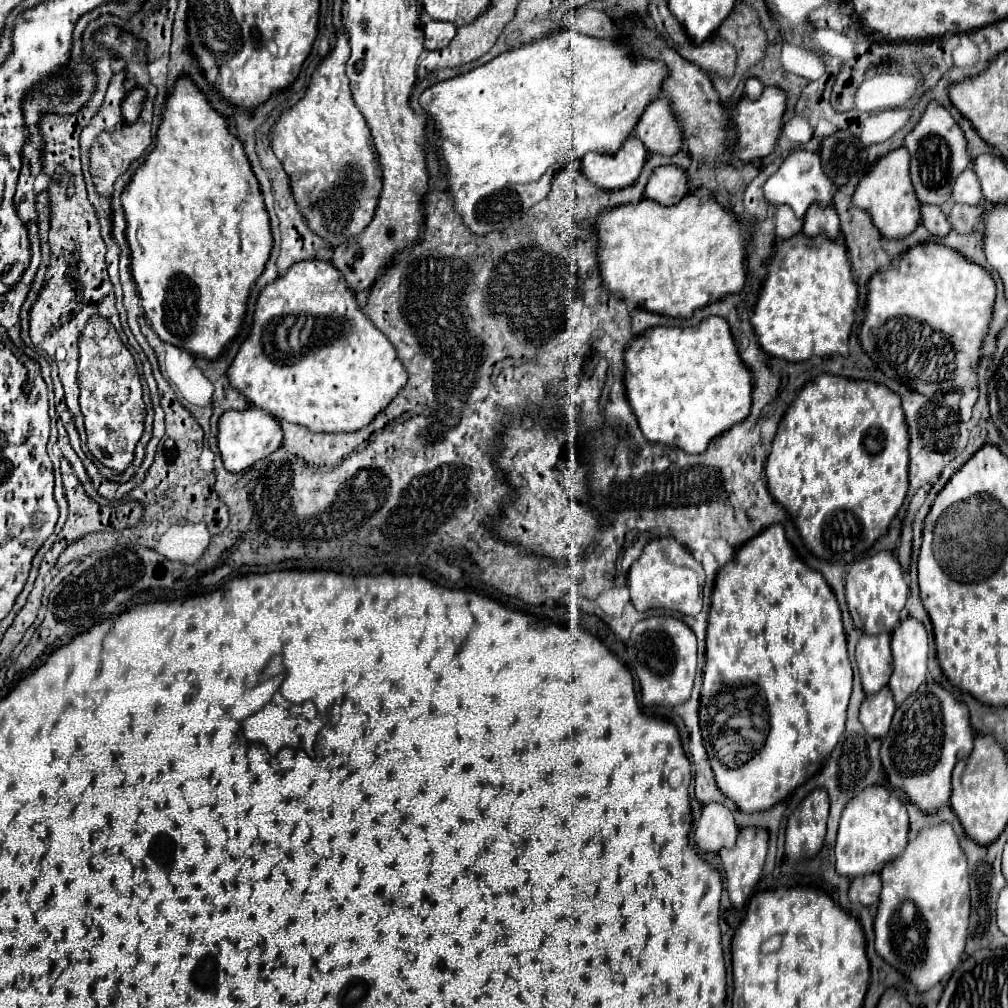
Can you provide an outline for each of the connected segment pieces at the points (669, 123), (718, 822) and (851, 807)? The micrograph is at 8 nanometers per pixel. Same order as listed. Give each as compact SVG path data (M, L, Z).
M660 97L646 107L632 135L640 137L650 153L660 155L676 155L684 143L682 125L676 123L672 105L668 103L668 99L662 101Z
M708 803L702 809L702 817L694 831L694 841L698 849L708 853L718 853L722 847L732 847L738 837L738 827L734 823L732 811L722 803Z
M868 787L842 811L836 839L836 871L854 879L868 873L880 873L882 867L902 855L908 843L908 813L904 803L884 787Z

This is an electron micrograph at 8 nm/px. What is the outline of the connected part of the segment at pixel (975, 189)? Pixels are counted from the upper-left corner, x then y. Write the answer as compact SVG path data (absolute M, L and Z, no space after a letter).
M972 169L964 171L964 175L960 175L954 183L954 201L958 203L968 203L968 205L976 205L984 199L982 189L980 189L980 181L976 177L976 173Z

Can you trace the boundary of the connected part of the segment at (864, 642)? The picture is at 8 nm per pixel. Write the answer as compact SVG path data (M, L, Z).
M862 635L856 647L856 663L862 677L862 687L868 695L884 689L892 675L890 635Z

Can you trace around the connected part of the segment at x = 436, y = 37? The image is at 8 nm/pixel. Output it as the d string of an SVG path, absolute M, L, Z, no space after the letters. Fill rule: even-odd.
M428 21L424 25L424 47L428 51L442 49L454 39L454 33L456 33L456 25L448 21Z

